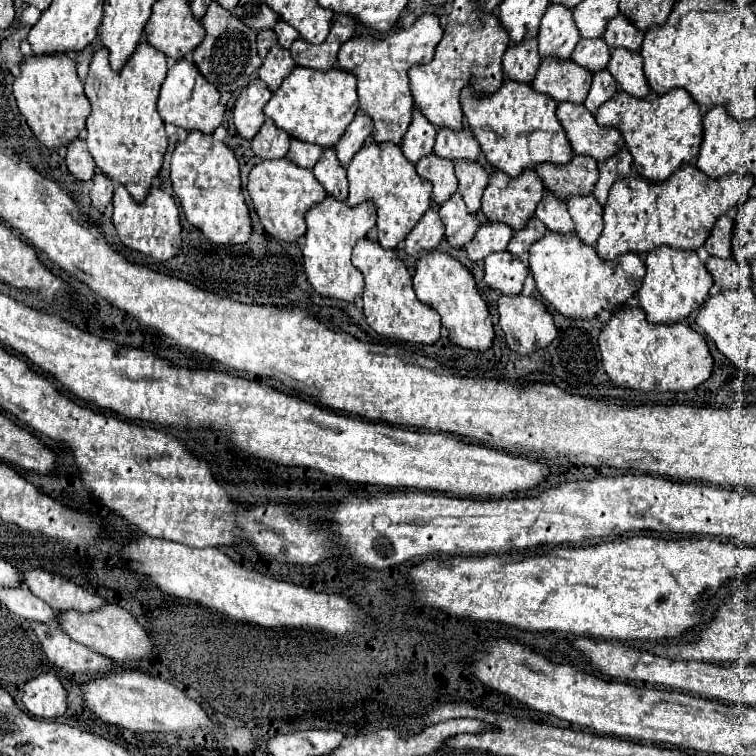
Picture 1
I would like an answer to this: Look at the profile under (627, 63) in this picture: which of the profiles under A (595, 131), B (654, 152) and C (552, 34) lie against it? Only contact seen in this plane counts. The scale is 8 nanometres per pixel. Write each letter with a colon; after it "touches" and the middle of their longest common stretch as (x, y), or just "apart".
A: apart
B: touches (632, 94)
C: apart

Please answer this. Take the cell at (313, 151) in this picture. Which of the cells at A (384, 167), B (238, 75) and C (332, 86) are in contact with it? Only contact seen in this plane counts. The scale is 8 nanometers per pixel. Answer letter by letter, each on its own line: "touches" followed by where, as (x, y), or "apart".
A: apart
B: apart
C: touches (308, 142)

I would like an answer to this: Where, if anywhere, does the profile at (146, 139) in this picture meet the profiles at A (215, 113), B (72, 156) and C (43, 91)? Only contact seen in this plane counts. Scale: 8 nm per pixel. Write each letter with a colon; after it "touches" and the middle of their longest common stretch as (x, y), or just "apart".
A: touches (158, 96)
B: touches (90, 152)
C: touches (90, 107)

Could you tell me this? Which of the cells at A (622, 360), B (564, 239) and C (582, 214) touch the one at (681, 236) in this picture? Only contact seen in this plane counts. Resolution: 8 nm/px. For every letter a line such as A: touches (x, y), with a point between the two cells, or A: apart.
A: apart
B: touches (617, 255)
C: touches (603, 225)

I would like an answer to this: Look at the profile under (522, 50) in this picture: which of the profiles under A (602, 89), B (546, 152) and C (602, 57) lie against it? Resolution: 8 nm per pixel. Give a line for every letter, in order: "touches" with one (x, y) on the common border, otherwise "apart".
A: apart
B: touches (518, 80)
C: apart

